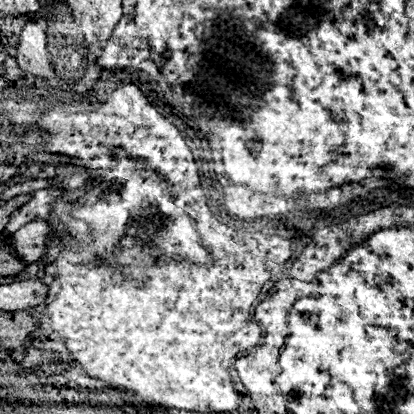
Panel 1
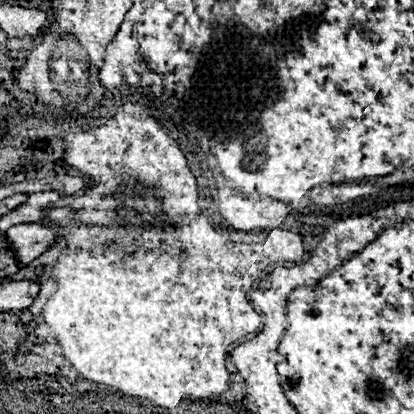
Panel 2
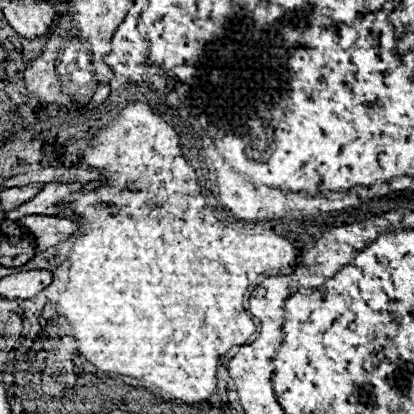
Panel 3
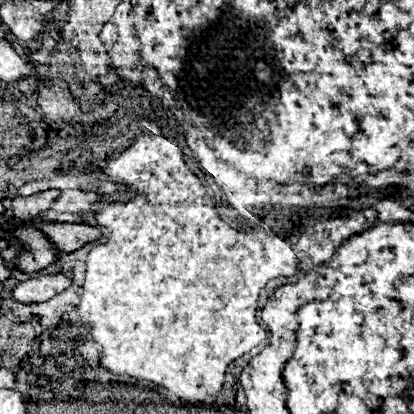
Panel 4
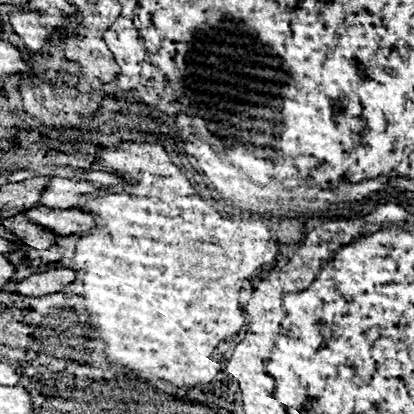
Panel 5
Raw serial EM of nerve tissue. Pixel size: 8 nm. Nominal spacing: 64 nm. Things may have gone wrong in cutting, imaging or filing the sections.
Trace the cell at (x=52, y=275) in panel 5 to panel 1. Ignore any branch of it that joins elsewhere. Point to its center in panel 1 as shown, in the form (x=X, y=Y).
(x=26, y=294)

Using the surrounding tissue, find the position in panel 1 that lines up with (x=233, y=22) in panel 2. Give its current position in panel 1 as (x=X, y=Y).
(x=231, y=9)

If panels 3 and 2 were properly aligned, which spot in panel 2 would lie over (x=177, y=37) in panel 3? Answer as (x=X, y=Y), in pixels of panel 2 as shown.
(x=171, y=45)

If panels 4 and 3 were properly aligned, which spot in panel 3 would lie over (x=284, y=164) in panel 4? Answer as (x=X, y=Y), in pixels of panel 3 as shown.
(x=294, y=172)

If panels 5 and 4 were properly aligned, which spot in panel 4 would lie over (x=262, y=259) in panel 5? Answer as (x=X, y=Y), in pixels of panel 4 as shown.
(x=278, y=272)

